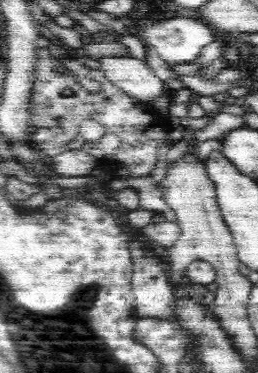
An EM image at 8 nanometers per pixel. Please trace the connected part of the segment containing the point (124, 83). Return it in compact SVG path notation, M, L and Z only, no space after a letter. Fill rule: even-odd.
M104 56L100 60L106 78L119 90L134 96L140 103L151 106L164 106L166 85L146 62L125 56Z

